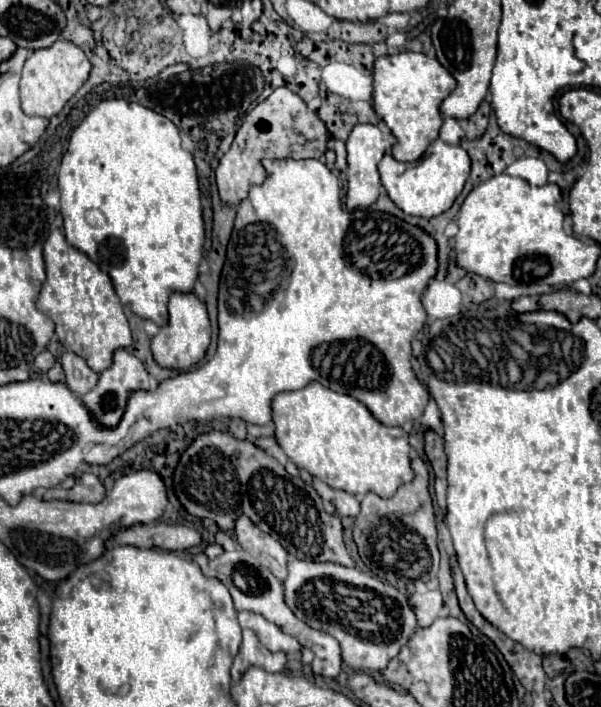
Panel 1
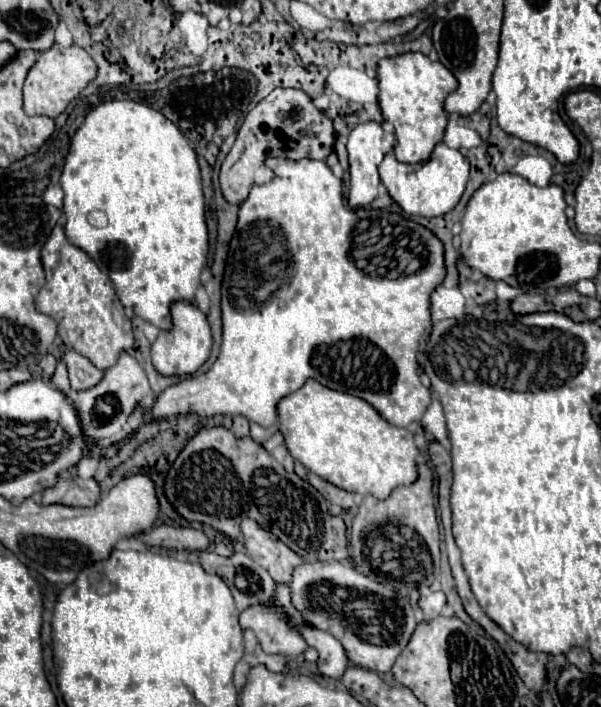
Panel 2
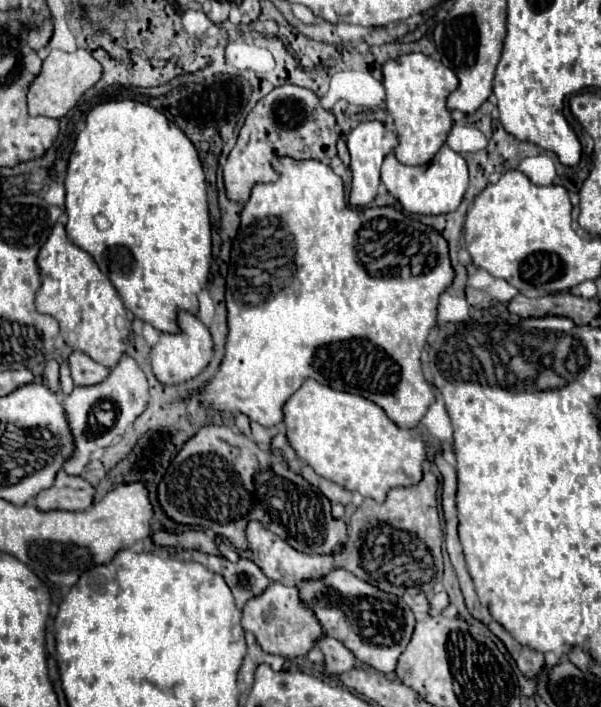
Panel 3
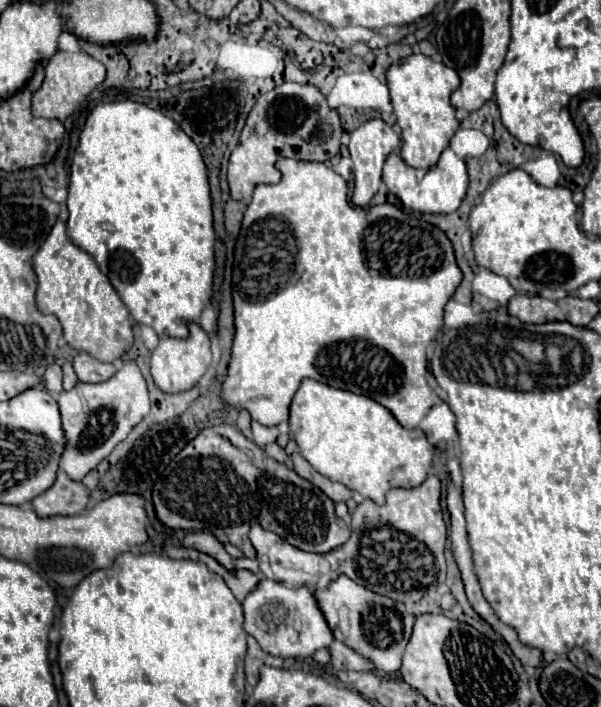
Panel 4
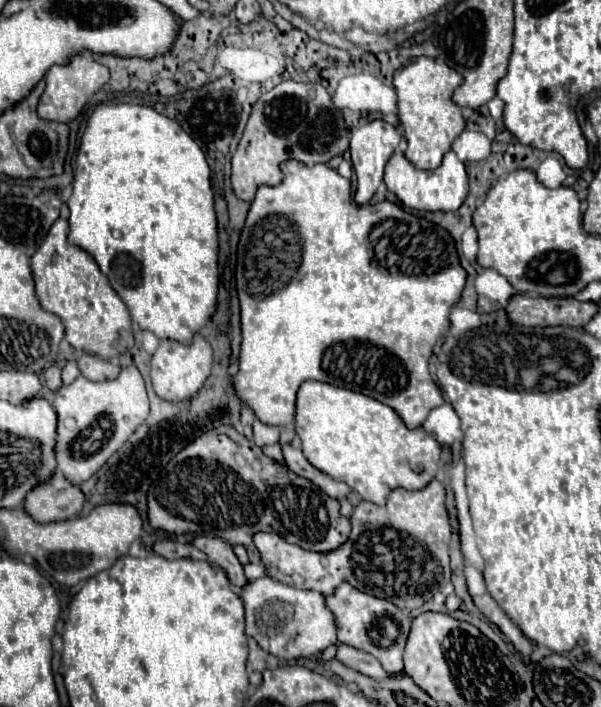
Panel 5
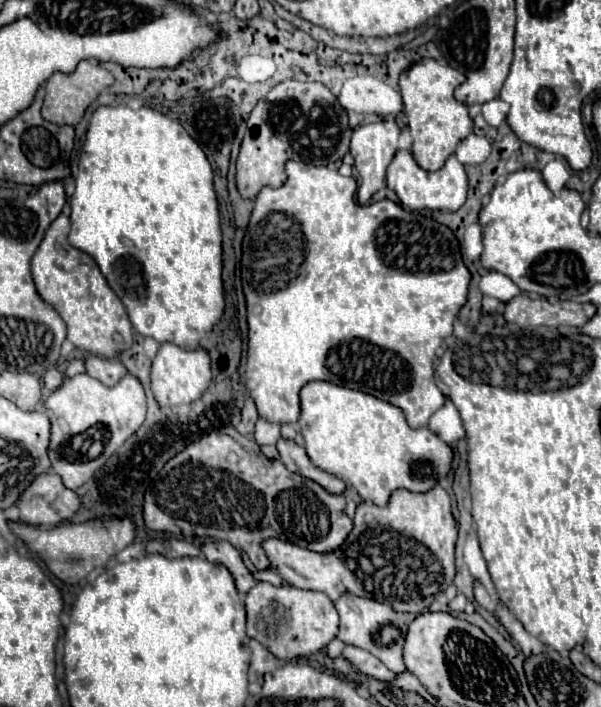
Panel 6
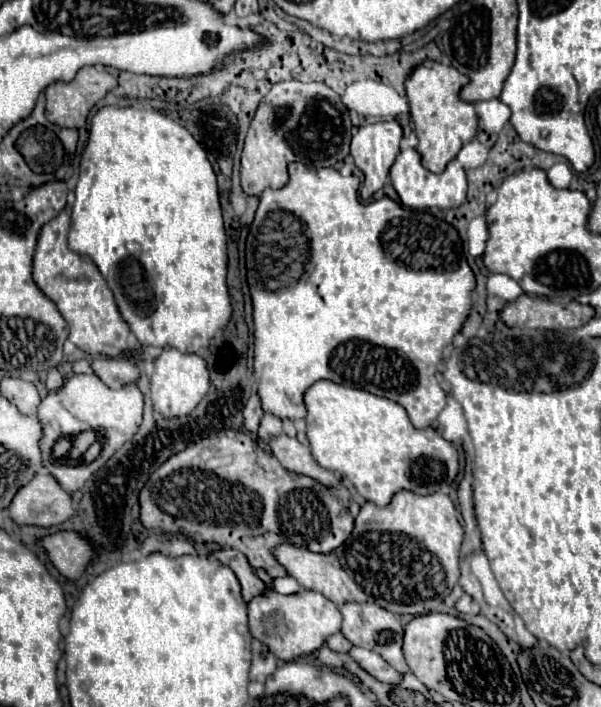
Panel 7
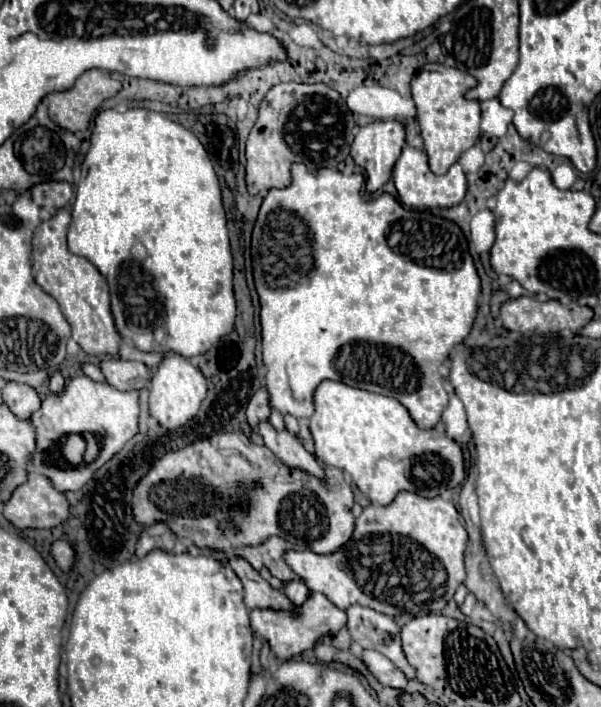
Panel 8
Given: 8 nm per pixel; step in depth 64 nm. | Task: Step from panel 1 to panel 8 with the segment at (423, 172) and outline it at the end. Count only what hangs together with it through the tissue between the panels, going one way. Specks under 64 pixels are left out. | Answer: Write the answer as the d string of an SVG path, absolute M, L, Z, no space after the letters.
M410 146L402 150L402 156L398 158L398 164L394 166L394 184L396 184L402 204L410 208L434 208L434 206L448 208L448 206L460 204L466 194L466 176L458 162L444 176L438 176L428 168L426 152L420 148L410 148Z

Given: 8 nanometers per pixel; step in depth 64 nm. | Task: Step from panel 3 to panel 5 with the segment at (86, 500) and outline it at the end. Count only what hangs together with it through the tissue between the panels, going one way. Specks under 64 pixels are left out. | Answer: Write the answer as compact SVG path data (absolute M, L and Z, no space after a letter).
M54 470L52 476L34 486L24 498L24 510L38 524L60 522L74 518L84 504L80 488L72 486L62 472Z

